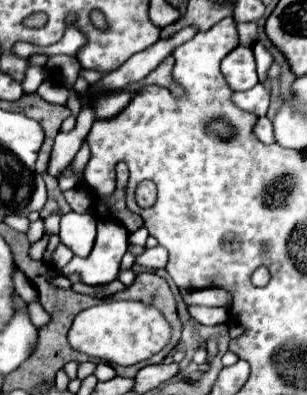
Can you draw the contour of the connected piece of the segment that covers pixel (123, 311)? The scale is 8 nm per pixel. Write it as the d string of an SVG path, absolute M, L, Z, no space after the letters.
M105 300L83 310L69 330L69 342L75 350L121 366L143 362L161 352L170 336L171 327L163 315L154 306L140 301Z

